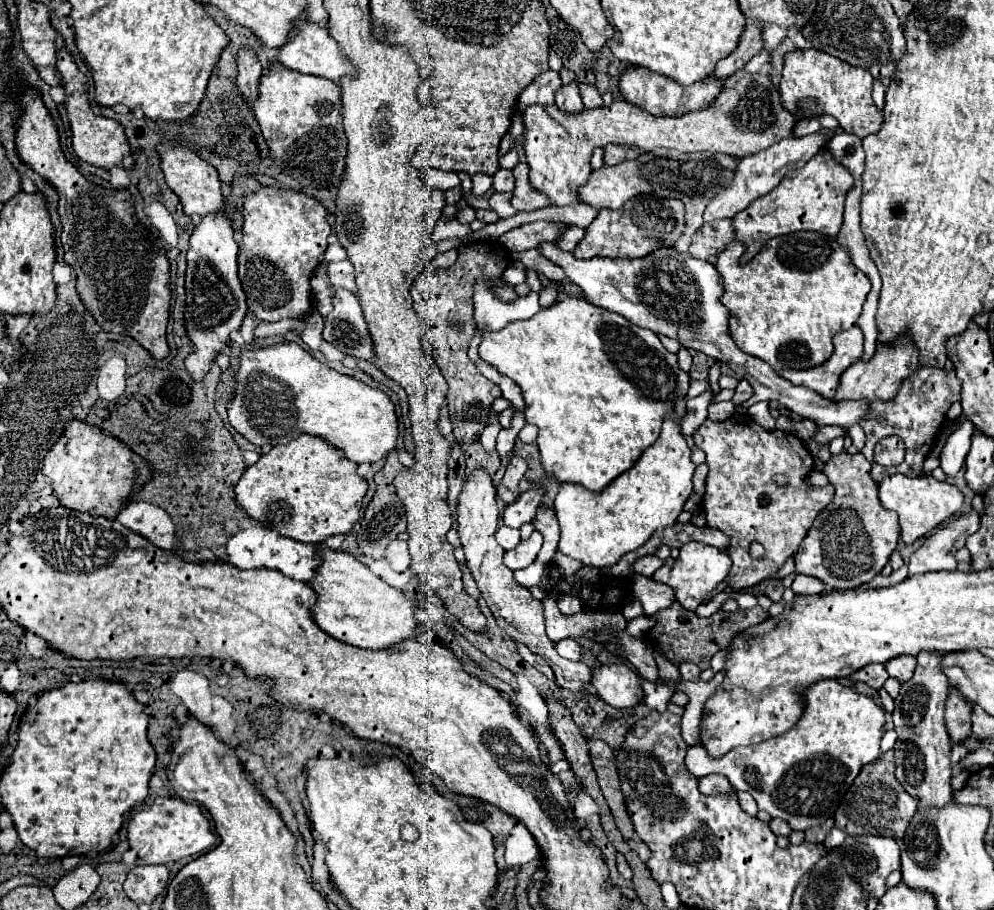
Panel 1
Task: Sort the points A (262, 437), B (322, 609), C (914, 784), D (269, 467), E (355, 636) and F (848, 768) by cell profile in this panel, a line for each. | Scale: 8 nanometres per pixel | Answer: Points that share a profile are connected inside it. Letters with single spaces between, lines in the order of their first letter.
A
B E
C
D
F

